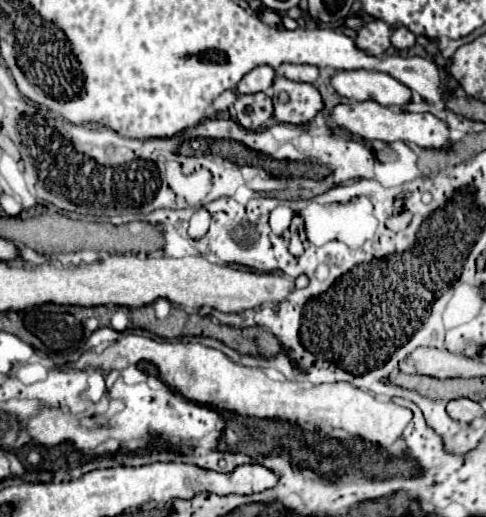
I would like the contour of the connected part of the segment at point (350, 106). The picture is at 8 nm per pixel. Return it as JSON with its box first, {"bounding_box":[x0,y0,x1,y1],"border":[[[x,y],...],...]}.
{"bounding_box":[330,100,454,148],"border":[[[366,100],[366,102],[348,102],[348,104],[338,104],[334,106],[332,114],[330,114],[332,122],[352,134],[358,134],[366,140],[384,140],[384,142],[392,142],[392,140],[400,140],[406,142],[410,146],[418,146],[418,148],[450,148],[454,142],[448,138],[448,126],[444,122],[440,122],[438,118],[434,118],[432,114],[410,114],[410,112],[394,112],[374,100]]]}

